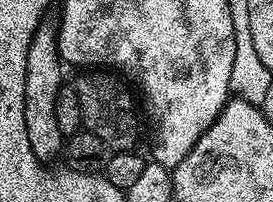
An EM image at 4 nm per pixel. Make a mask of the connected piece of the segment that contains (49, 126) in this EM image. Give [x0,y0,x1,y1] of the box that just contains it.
[23,22,66,162]

